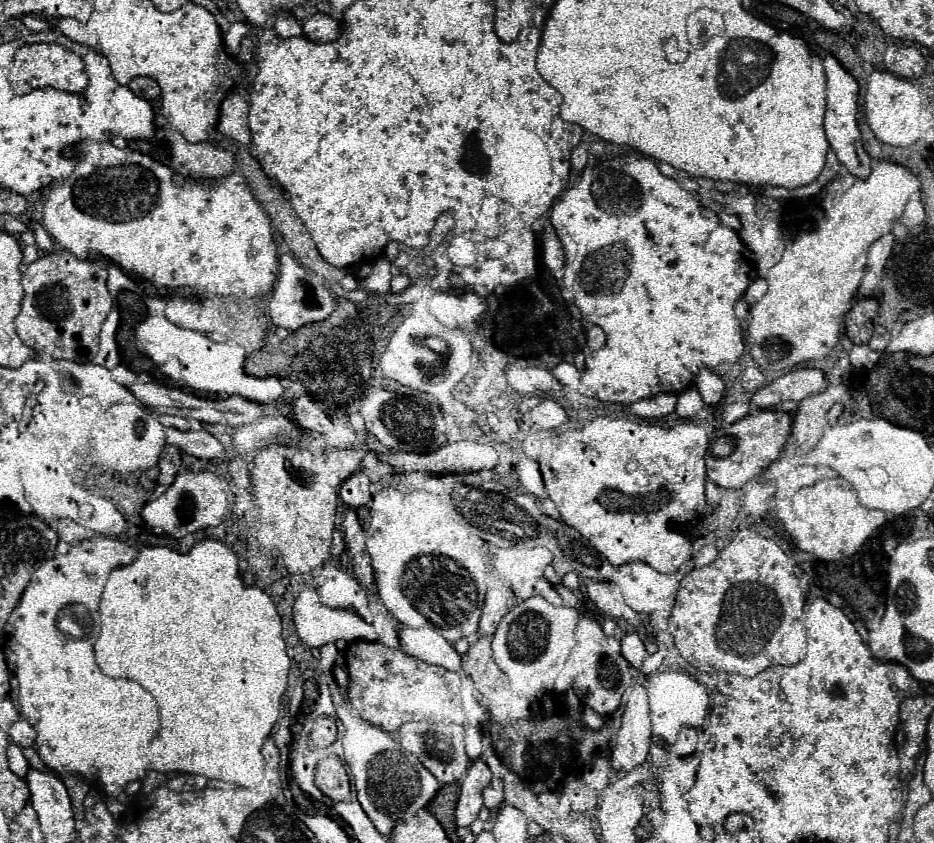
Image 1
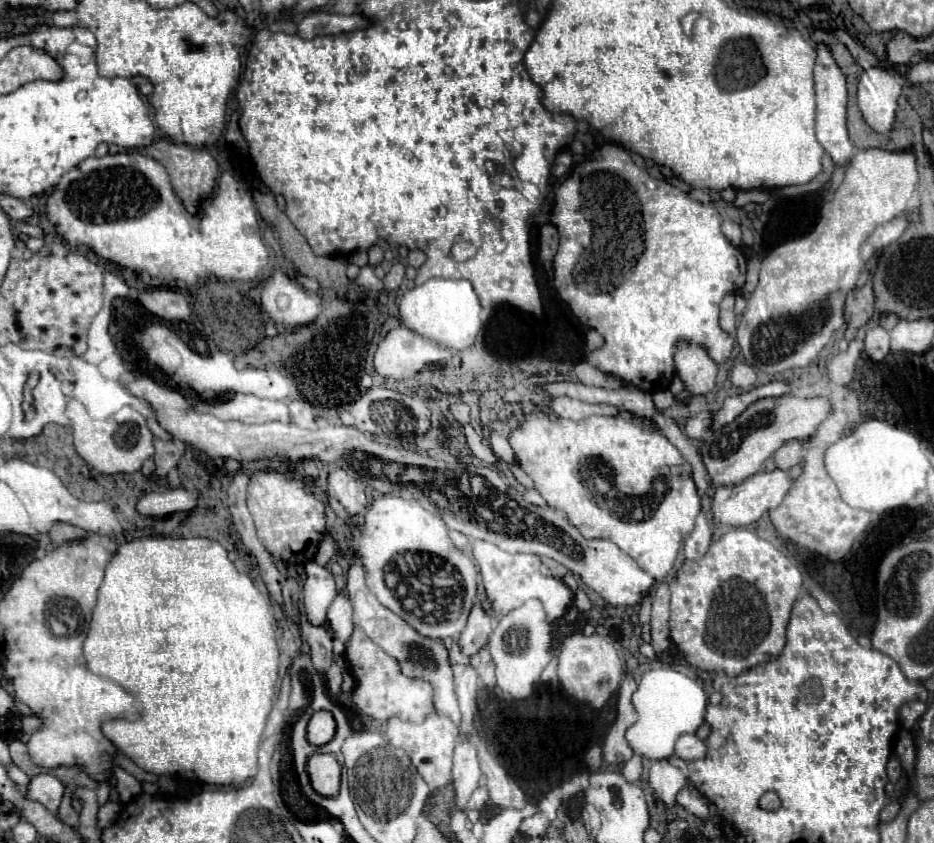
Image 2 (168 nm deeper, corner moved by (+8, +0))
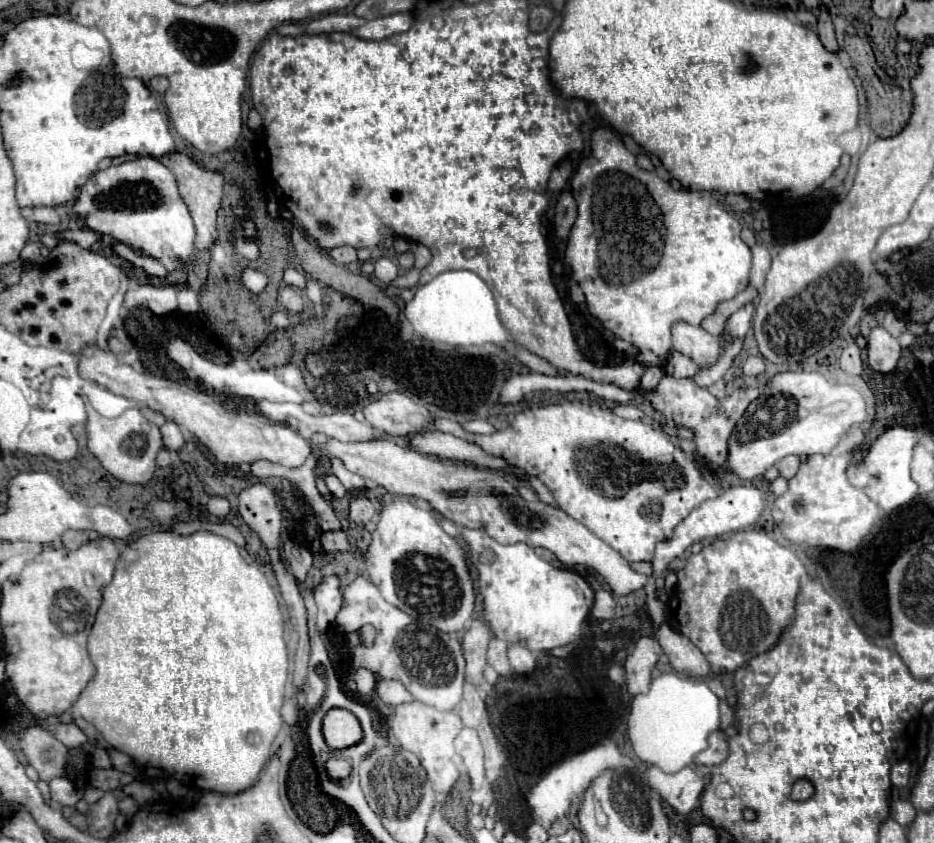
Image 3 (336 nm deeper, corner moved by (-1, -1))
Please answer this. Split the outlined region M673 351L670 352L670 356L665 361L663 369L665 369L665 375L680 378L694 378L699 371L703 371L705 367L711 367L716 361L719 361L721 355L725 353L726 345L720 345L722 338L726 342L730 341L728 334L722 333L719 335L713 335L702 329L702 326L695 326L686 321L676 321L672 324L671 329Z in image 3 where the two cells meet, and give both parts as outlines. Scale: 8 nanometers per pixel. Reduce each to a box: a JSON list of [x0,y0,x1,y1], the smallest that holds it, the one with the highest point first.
[[671,321,730,367],[663,350,703,378]]

